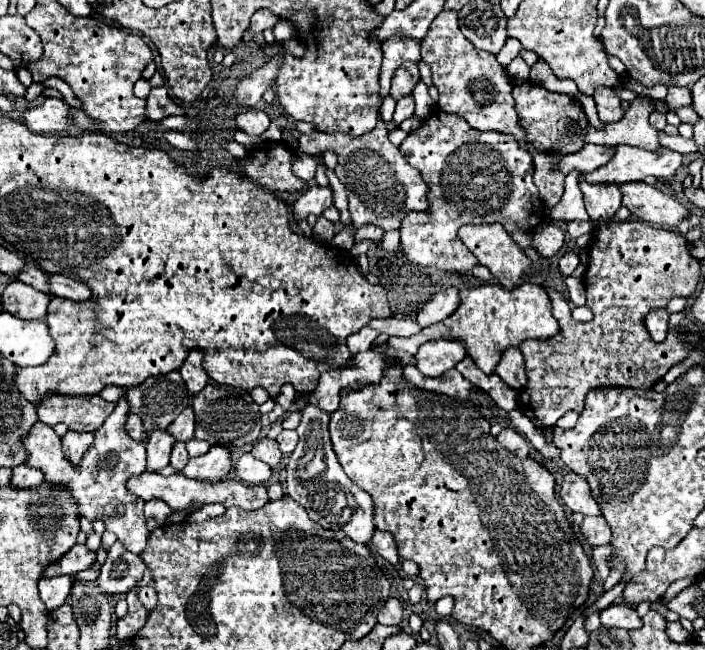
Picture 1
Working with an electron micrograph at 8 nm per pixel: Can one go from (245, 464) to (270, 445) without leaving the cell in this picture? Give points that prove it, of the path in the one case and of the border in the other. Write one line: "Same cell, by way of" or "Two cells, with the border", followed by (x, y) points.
Two cells, with the border (249, 449), (250, 453), (253, 454), (255, 458), (262, 460), (263, 462), (265, 462), (265, 464), (268, 464), (270, 467), (273, 468)

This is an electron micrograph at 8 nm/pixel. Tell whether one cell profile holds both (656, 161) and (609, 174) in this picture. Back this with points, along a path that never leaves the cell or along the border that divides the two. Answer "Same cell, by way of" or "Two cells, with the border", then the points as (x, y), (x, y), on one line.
Same cell, by way of (651, 166)

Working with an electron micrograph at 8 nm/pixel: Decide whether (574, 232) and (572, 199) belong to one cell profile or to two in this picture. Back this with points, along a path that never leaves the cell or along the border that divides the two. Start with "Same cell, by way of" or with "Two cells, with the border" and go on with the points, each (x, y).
Two cells, with the border (564, 225), (567, 222), (573, 220), (588, 222), (591, 227), (590, 233)

